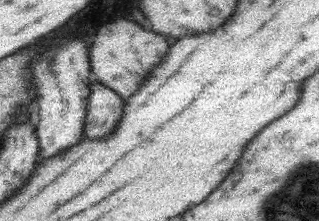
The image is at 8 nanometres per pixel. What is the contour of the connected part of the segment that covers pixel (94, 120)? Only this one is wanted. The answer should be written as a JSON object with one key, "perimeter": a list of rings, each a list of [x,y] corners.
{"perimeter":[[[94,79],[89,84],[89,91],[83,136],[98,140],[116,128],[123,113],[124,101]]]}

